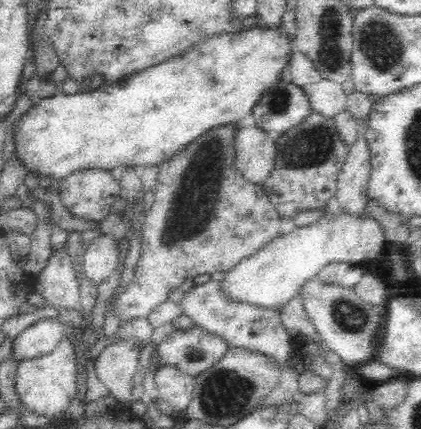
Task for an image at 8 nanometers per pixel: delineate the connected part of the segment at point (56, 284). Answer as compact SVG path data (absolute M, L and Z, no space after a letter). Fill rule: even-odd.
M67 252L53 254L45 270L35 280L34 292L43 298L43 304L57 310L79 309L79 286L76 262Z

